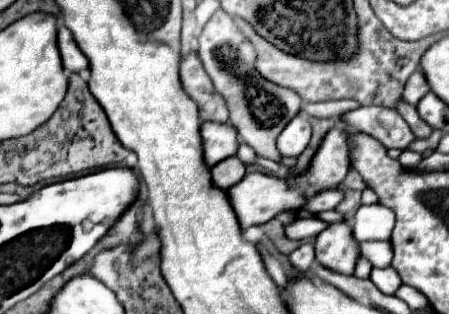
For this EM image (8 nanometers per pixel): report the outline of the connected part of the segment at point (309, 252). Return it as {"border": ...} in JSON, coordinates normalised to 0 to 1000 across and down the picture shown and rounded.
{"border":[[[679,774],[670,780],[666,793],[657,793],[653,806],[644,806],[644,831],[657,857],[666,857],[670,869],[688,863],[693,838],[697,838],[697,780],[693,774]]]}

